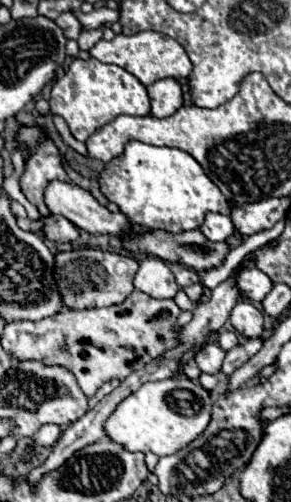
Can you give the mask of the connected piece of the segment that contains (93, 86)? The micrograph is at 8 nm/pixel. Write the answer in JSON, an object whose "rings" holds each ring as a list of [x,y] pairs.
{"rings":[[[73,59],[65,75],[53,85],[49,97],[51,113],[61,115],[75,139],[85,141],[95,129],[113,121],[119,115],[149,115],[147,89],[137,77],[119,65],[107,65],[97,59]]]}

